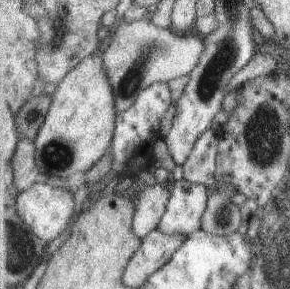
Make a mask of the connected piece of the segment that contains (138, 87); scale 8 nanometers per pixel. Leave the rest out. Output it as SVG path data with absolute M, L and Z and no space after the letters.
M143 17L131 22L123 20L115 30L114 39L104 57L107 69L111 71L111 81L115 83L119 112L130 110L138 102L140 94L153 85L190 75L207 51L204 36L196 32L175 35L173 29L161 27L154 19Z

